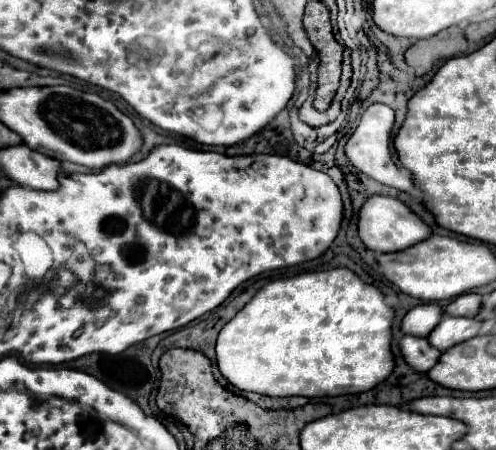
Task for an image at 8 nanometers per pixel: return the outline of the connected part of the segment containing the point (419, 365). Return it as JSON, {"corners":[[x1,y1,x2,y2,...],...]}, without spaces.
{"corners":[[406,335,400,339,400,351,404,361,418,373,426,373,432,369,440,357,440,351,434,347,428,347,428,339]]}

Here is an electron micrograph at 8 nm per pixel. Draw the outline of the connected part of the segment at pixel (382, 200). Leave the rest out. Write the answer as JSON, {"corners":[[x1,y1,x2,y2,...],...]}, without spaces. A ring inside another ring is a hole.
{"corners":[[372,195,364,201,360,207,358,215,358,235,362,243,372,249,376,255,378,253,392,253,392,251,402,251,406,247,412,247,412,243,420,243,420,239,426,239,430,235,430,227,422,223,402,201,384,197,384,195]]}

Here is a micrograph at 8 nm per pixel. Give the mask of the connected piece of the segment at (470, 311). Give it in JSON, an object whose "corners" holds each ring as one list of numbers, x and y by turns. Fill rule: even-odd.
{"corners":[[460,295,444,307,444,317,474,317,480,311,480,295]]}

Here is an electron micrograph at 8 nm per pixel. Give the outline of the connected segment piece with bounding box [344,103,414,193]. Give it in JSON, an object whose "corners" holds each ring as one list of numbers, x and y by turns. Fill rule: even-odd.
{"corners":[[382,103,370,105,364,111,364,115,362,115,358,127,356,127,356,131,350,135,344,151,346,151,348,161,358,171,362,171,364,175,376,179,382,185,388,185,388,187,394,187,394,189,400,189,400,191,408,193,408,191,412,191,414,183,412,183,410,177,406,177,406,175,402,175,398,171,398,167,394,165,392,155,390,155,390,131,392,131,392,125,394,125,394,111,388,105,382,105]]}

